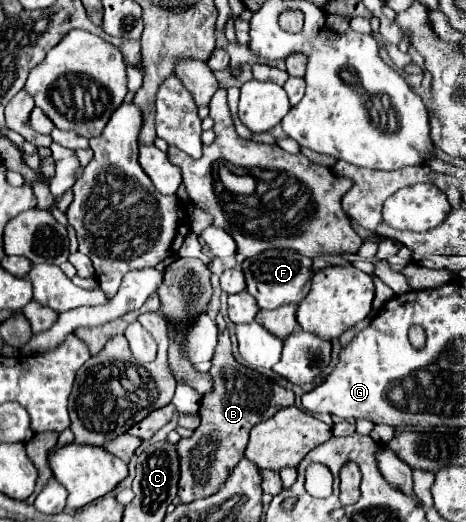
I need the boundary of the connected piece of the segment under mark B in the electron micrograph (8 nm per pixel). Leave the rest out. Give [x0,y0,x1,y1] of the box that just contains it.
[176,330,294,504]

